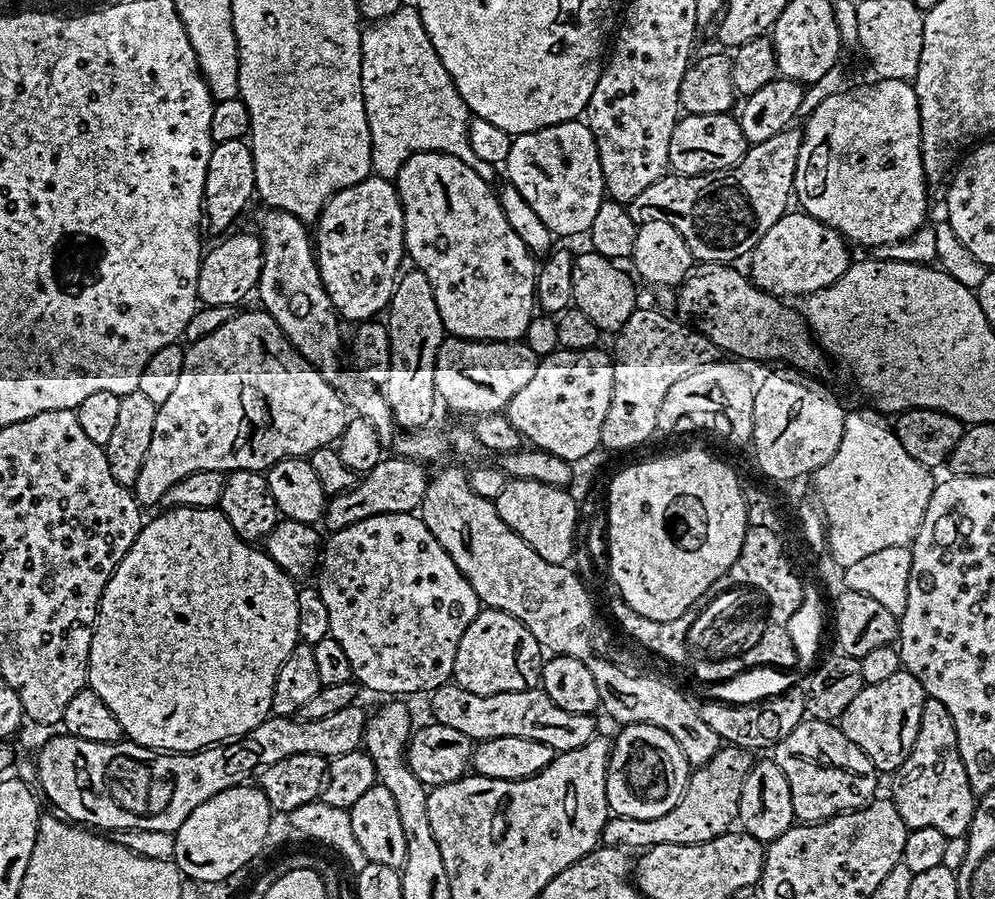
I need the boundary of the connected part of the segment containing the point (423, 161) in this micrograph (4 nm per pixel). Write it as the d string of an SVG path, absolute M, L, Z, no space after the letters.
M418 152L414 153L401 166L400 172L394 179L396 193L400 196L402 210L404 211L404 251L409 261L413 260L415 267L430 282L434 290L434 302L438 302L438 314L444 323L445 333L461 340L482 340L485 342L516 342L523 337L526 326L530 326L534 315L534 301L536 299L536 273L538 264L533 253L528 247L510 230L510 222L506 222L506 214L500 205L500 197L494 191L492 184L487 184L482 177L470 168L467 164L452 156L450 153L442 152Z

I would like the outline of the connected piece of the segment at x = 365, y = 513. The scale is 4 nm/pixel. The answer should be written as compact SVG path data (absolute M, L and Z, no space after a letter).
M399 454L385 455L374 466L374 470L363 473L347 492L339 492L327 501L322 524L328 527L329 533L342 530L354 522L362 522L362 518L370 518L378 514L402 514L416 512L423 505L424 495L430 483L430 472L419 460Z

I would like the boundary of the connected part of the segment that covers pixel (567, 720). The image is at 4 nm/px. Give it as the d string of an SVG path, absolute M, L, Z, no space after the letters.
M456 683L441 684L431 693L432 716L435 723L451 726L466 734L473 742L490 738L534 738L534 742L546 742L557 753L574 750L597 735L596 716L592 714L574 714L554 706L554 702L539 687L527 688L521 692L506 694L470 694L470 690L459 688Z

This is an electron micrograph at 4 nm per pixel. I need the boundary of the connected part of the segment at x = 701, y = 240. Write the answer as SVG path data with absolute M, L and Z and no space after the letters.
M799 127L783 128L778 134L766 138L766 142L751 145L745 151L744 157L732 168L717 172L703 172L697 176L681 176L665 174L655 180L638 198L627 201L626 207L630 218L634 218L637 226L646 222L670 222L678 234L686 242L692 252L693 261L710 264L732 264L751 254L758 246L762 234L778 222L784 213L789 211L790 201L794 196L796 186L796 159L804 141L803 131Z

